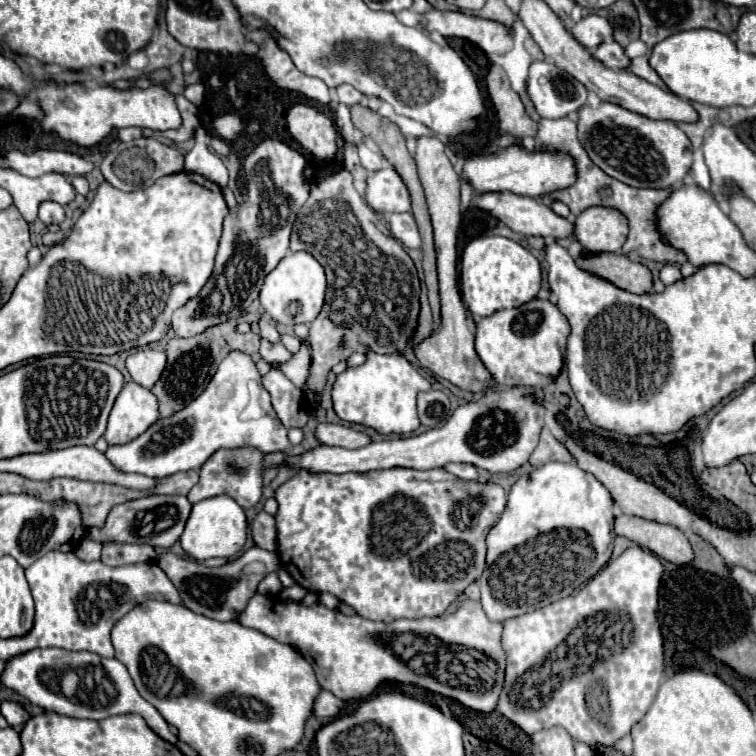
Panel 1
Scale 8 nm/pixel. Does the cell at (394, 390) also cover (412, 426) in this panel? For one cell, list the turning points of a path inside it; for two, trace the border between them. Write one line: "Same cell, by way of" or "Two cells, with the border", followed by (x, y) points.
Same cell, by way of (400, 396)

